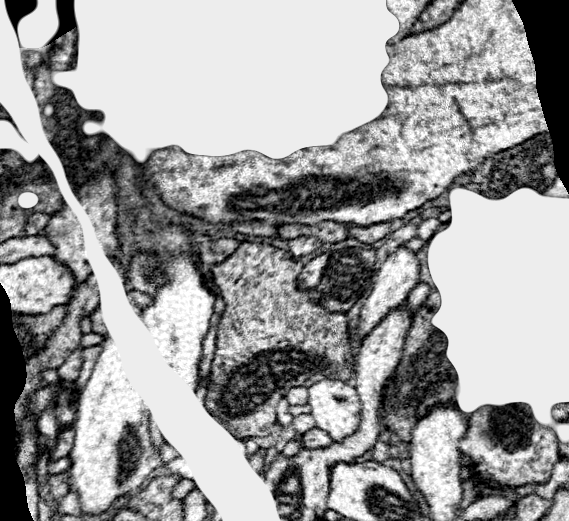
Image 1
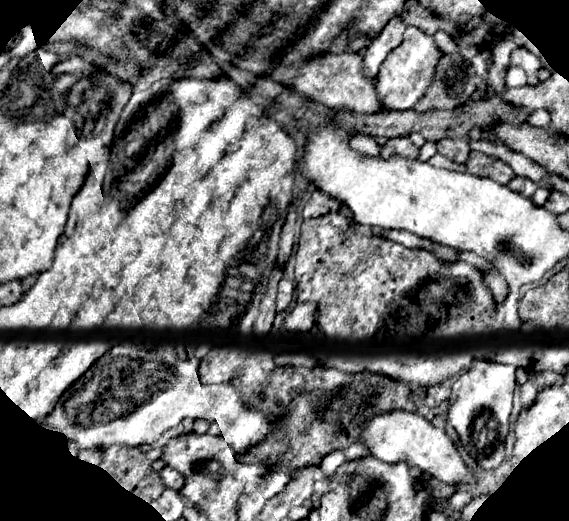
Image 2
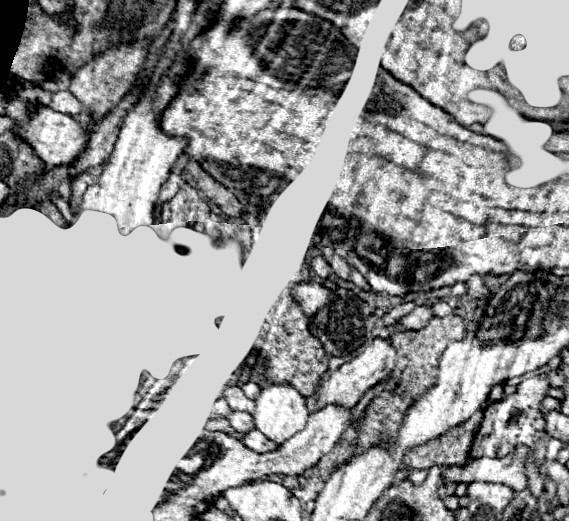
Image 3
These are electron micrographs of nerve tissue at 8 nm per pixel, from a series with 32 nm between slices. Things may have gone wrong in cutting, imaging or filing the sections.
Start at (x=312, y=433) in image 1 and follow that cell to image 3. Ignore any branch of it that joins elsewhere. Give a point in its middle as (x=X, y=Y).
(x=254, y=440)

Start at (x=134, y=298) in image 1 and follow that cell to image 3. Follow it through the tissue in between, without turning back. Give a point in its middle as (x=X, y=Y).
(x=78, y=185)

